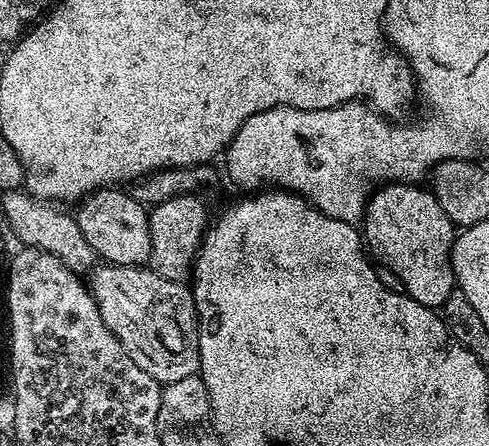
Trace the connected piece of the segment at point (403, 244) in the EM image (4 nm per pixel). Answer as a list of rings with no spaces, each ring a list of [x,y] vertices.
[[[384,183],[375,192],[372,193],[371,198],[367,201],[367,209],[363,212],[363,219],[361,222],[361,236],[365,242],[366,248],[369,250],[372,258],[380,257],[383,260],[382,264],[389,271],[393,271],[393,275],[397,275],[397,279],[401,279],[403,284],[402,292],[406,293],[408,297],[412,297],[417,303],[421,303],[425,307],[438,310],[449,299],[449,295],[457,288],[455,283],[455,272],[451,266],[451,248],[455,246],[455,239],[457,236],[457,227],[449,219],[449,215],[445,215],[445,211],[441,211],[441,203],[437,203],[437,199],[431,194],[430,188],[423,187],[415,183]]]

